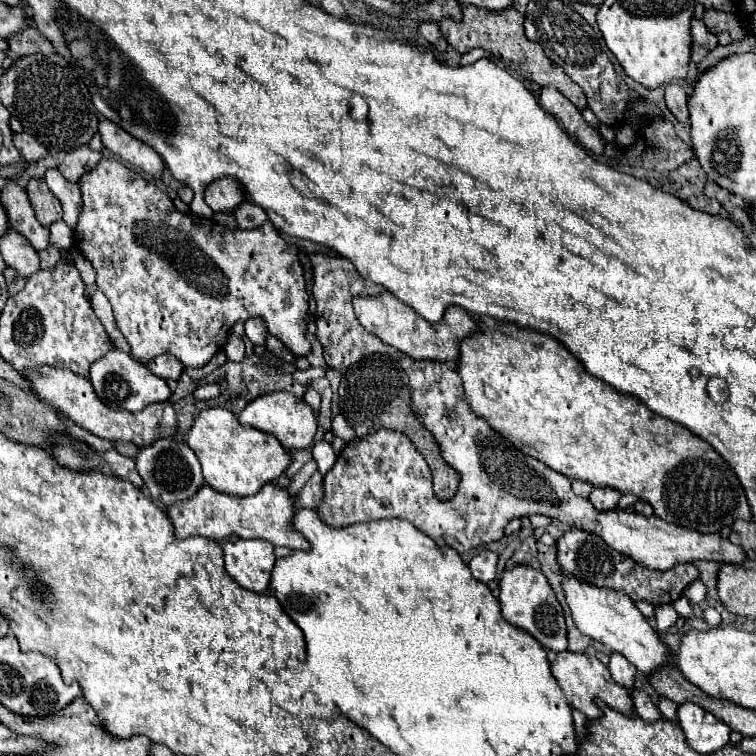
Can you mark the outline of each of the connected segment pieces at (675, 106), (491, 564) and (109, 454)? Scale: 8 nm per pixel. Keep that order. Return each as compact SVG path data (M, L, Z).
M679 83L665 85L665 103L667 103L669 111L681 123L685 123L689 119L689 113L687 113L687 93L685 93L685 89Z
M483 549L469 561L469 569L477 581L489 583L495 579L495 567L497 567L497 553L491 549Z
M109 449L109 451L103 453L103 459L105 459L105 463L109 465L109 469L111 469L111 473L113 473L115 477L127 479L127 481L133 483L135 487L141 487L141 485L143 485L143 479L139 477L139 473L137 473L137 469L135 469L135 461L133 461L131 457L125 457L125 455L121 455L119 451Z

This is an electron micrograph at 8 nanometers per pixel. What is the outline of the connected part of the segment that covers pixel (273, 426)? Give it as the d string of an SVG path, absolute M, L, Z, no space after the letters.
M275 391L275 393L267 393L267 395L253 399L251 403L247 403L247 407L239 413L237 419L241 425L249 425L263 433L275 435L285 449L309 447L313 443L313 437L317 431L317 419L315 419L311 407L289 391Z

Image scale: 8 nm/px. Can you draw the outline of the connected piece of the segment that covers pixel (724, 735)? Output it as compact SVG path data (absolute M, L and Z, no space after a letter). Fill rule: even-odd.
M683 703L677 709L679 725L685 731L689 745L699 753L715 753L729 743L731 727L725 721L715 719L713 713L693 703Z

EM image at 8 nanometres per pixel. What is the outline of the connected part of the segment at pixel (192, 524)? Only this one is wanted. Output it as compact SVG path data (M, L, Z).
M271 483L261 487L251 497L233 497L219 493L209 485L203 485L193 497L189 497L187 501L177 501L167 509L167 517L173 523L177 539L199 535L221 543L229 535L239 535L243 539L263 539L275 547L281 545L289 549L309 549L309 543L303 539L303 535L289 527L293 513L293 497L285 489L279 489Z

